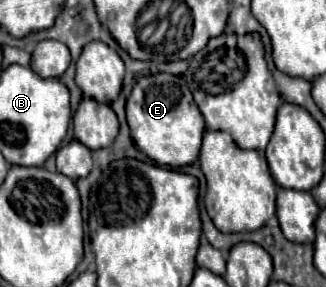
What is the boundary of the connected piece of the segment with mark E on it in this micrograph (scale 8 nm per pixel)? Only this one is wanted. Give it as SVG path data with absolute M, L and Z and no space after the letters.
M158 73L138 79L126 103L126 115L134 145L158 165L182 167L198 159L206 127L204 117L200 115L200 109L196 107L192 93L182 77Z

